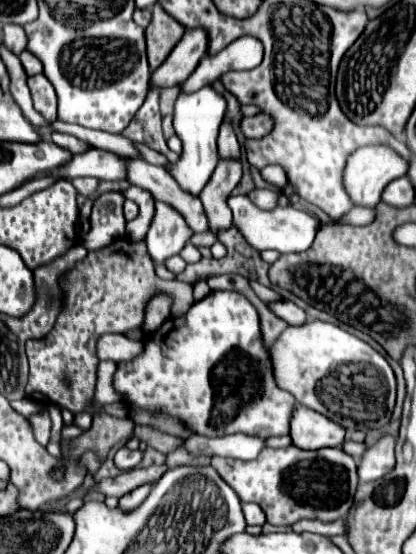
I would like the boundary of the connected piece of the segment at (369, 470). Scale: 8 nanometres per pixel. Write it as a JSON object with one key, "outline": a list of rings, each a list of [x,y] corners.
{"outline":[[[384,435],[372,447],[366,449],[362,461],[358,465],[358,477],[362,483],[384,477],[394,467],[394,437]]]}

